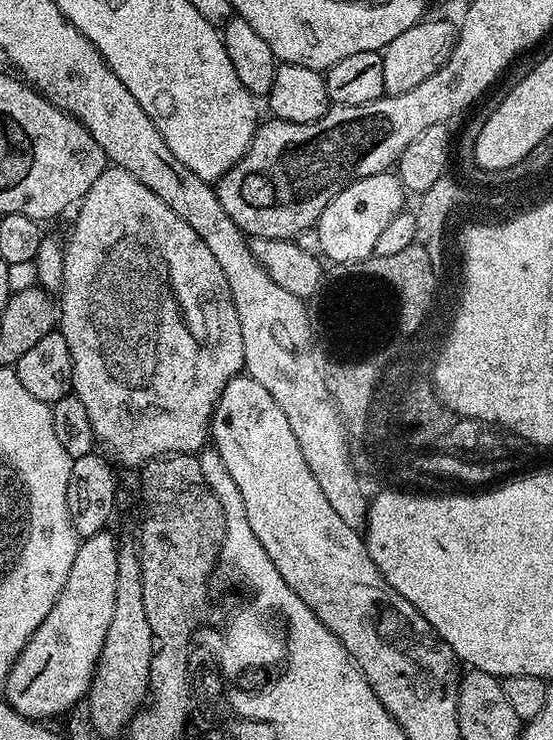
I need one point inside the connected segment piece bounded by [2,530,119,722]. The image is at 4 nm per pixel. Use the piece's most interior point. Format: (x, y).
(54, 671)

